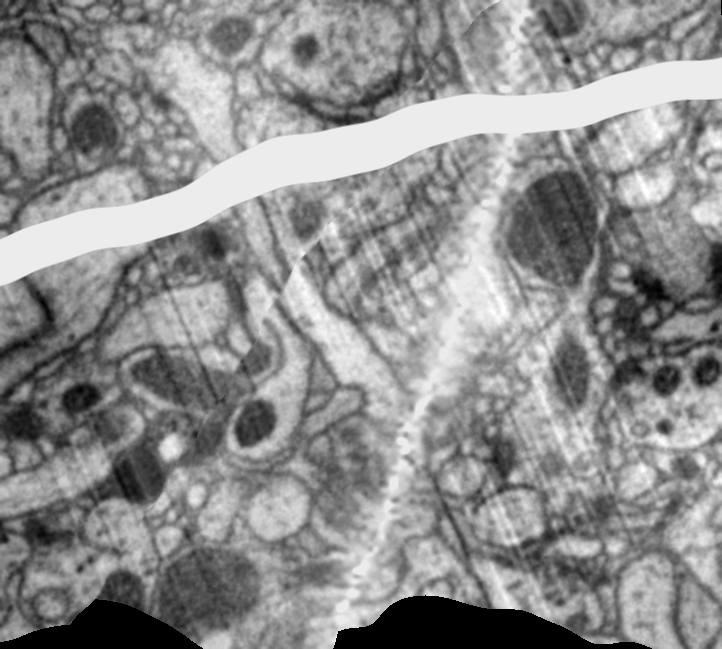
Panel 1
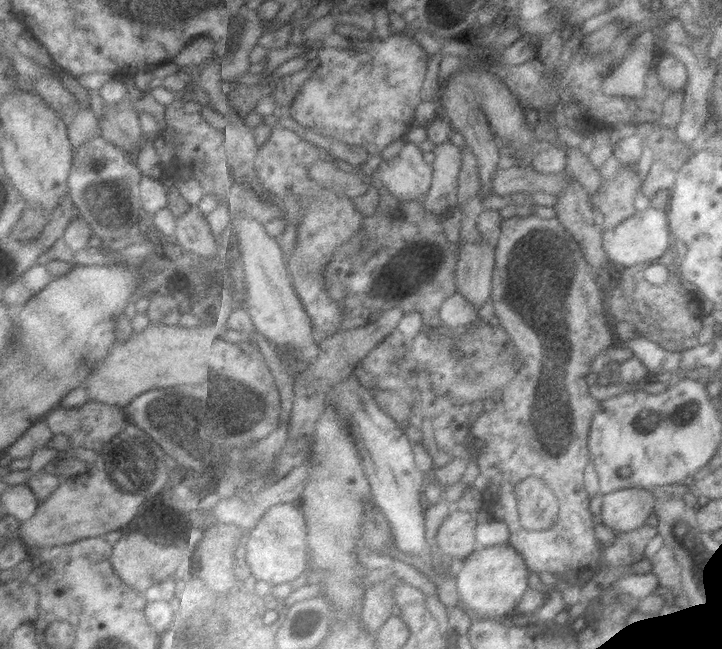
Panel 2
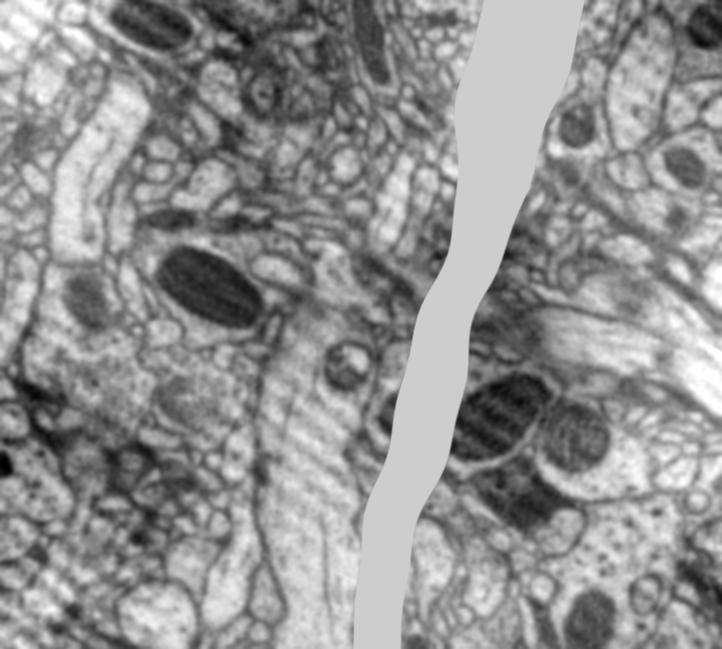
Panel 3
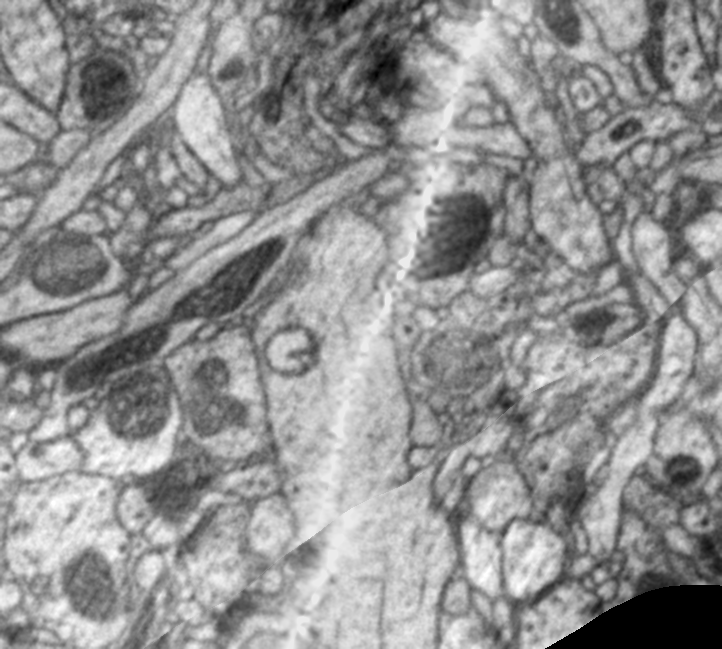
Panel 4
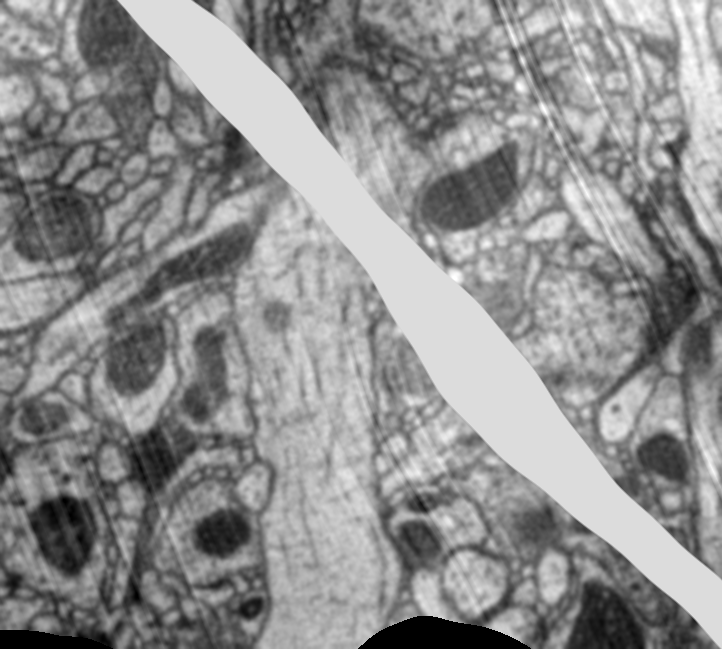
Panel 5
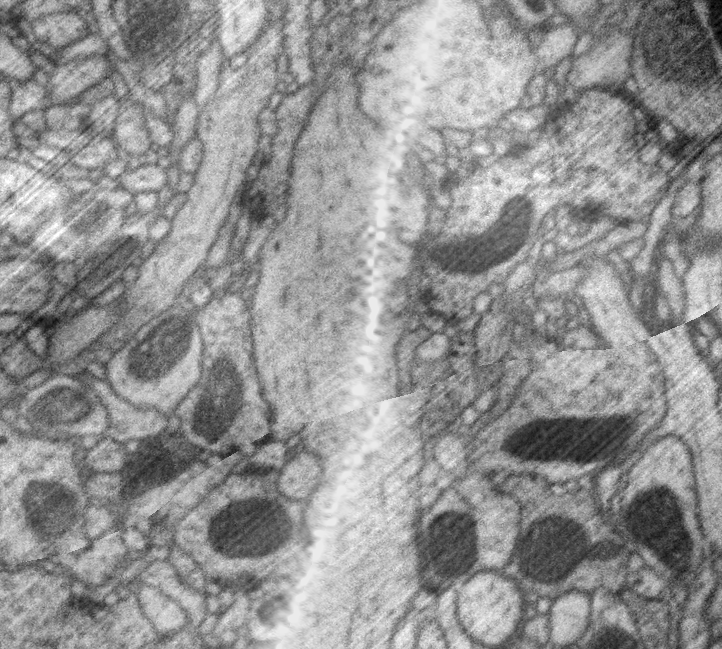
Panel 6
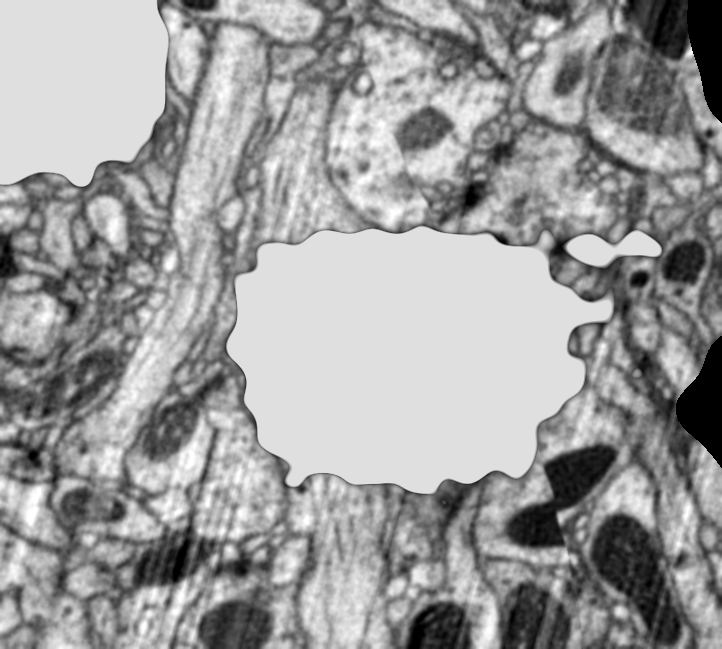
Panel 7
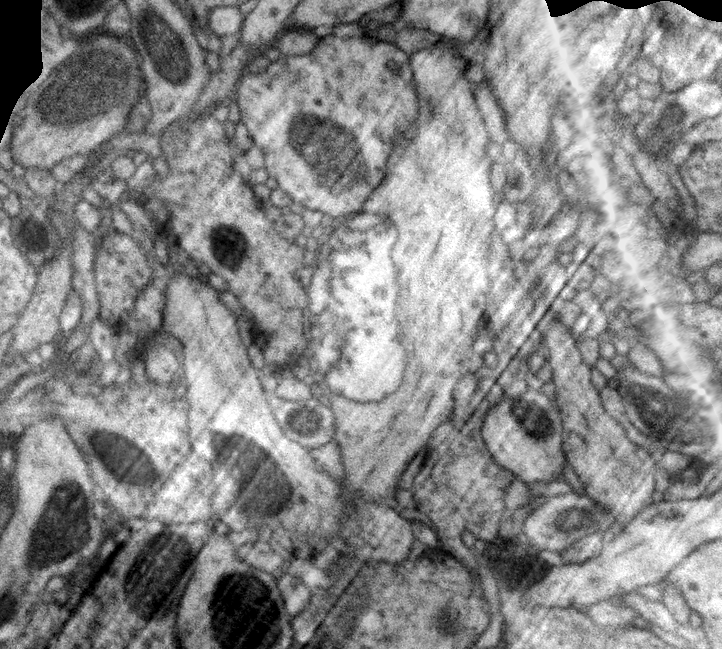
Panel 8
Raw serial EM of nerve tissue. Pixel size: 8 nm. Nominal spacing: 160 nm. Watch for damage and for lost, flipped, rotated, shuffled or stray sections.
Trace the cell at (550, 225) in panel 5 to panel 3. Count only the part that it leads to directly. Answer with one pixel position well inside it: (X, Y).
(163, 331)

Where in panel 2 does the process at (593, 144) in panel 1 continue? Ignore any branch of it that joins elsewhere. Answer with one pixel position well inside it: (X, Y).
(614, 200)

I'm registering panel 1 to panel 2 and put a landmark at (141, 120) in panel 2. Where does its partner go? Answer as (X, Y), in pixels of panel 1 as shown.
(123, 37)

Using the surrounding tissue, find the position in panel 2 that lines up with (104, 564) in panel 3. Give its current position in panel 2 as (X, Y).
(536, 535)

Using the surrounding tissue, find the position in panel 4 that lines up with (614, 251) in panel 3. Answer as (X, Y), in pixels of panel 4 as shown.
(74, 235)

